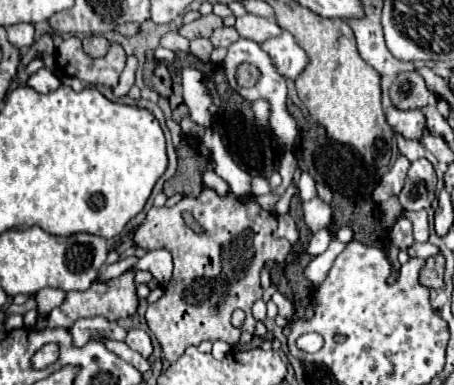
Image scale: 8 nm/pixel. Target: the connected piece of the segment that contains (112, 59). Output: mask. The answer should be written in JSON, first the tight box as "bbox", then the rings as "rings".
{"bbox":[56,38,126,88],"rings":[[[66,38],[56,50],[56,64],[66,76],[76,76],[84,84],[114,88],[126,66],[126,54],[120,44],[112,44],[104,58],[84,54],[80,38]]]}

